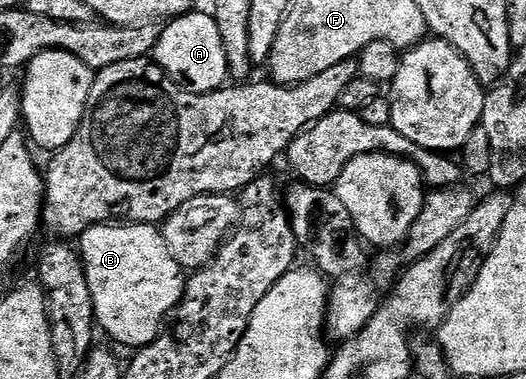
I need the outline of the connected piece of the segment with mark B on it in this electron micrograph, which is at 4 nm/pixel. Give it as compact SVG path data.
M112 222L100 223L84 231L79 236L79 254L85 265L85 276L91 289L98 328L102 332L106 331L115 342L133 347L132 349L140 349L156 341L167 320L176 312L185 295L187 275L179 261L171 257L171 249L167 249L164 234L154 224L126 222L121 225L125 227L113 226Z

